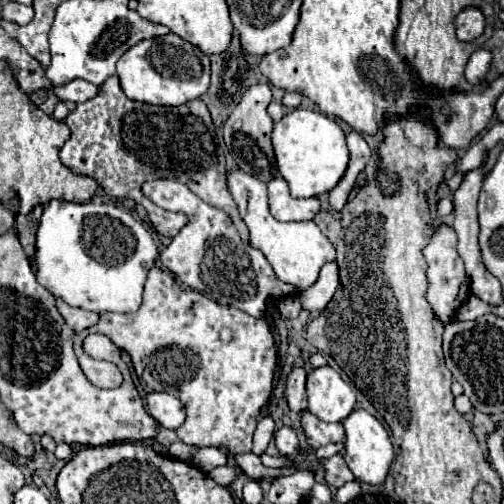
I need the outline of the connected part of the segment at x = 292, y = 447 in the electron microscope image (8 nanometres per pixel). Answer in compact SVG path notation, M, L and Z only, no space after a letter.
M281 426L275 434L275 446L281 456L295 456L299 452L299 440L291 426Z

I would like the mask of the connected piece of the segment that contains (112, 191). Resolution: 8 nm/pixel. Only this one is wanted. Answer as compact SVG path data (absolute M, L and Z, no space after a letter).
M111 76L95 98L77 104L77 108L65 118L65 124L71 128L71 138L61 148L63 164L75 174L95 178L109 196L131 198L141 204L159 234L173 238L187 224L187 217L153 204L141 194L141 184L155 178L177 178L201 200L207 200L209 206L225 210L239 236L245 242L249 240L249 230L225 184L225 156L219 148L215 126L203 100L193 100L183 106L151 106L133 102L123 94L119 78Z

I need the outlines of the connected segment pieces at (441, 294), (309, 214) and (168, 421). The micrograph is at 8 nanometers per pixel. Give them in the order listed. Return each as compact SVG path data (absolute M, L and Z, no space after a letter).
M447 224L435 226L429 244L423 248L423 256L425 256L425 262L427 262L427 280L429 280L427 302L433 310L433 314L443 324L449 324L455 318L455 312L459 310L459 306L469 298L465 266L463 266L461 256L457 254L457 234L455 234L455 230Z
M277 176L269 182L269 206L271 214L281 220L313 220L313 216L319 212L321 202L319 198L307 198L307 200L297 200L289 194L287 182Z
M167 392L147 394L147 410L163 428L169 428L169 430L177 430L185 422L183 404Z

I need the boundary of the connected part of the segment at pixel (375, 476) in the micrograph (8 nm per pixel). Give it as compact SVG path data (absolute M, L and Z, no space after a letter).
M355 408L343 420L343 426L345 426L345 462L351 468L351 472L355 474L355 478L365 484L383 484L385 476L389 472L389 466L395 458L391 438L387 434L387 430L383 428L383 424L375 416L371 416L367 410Z

